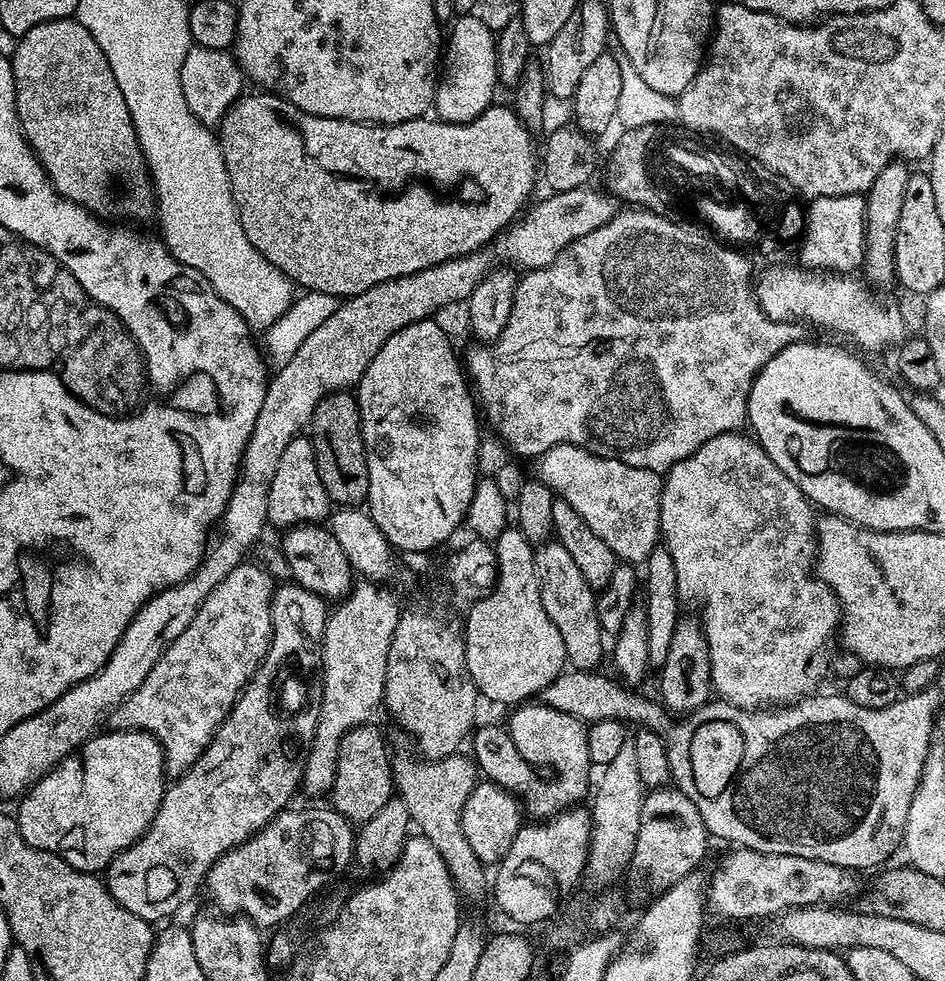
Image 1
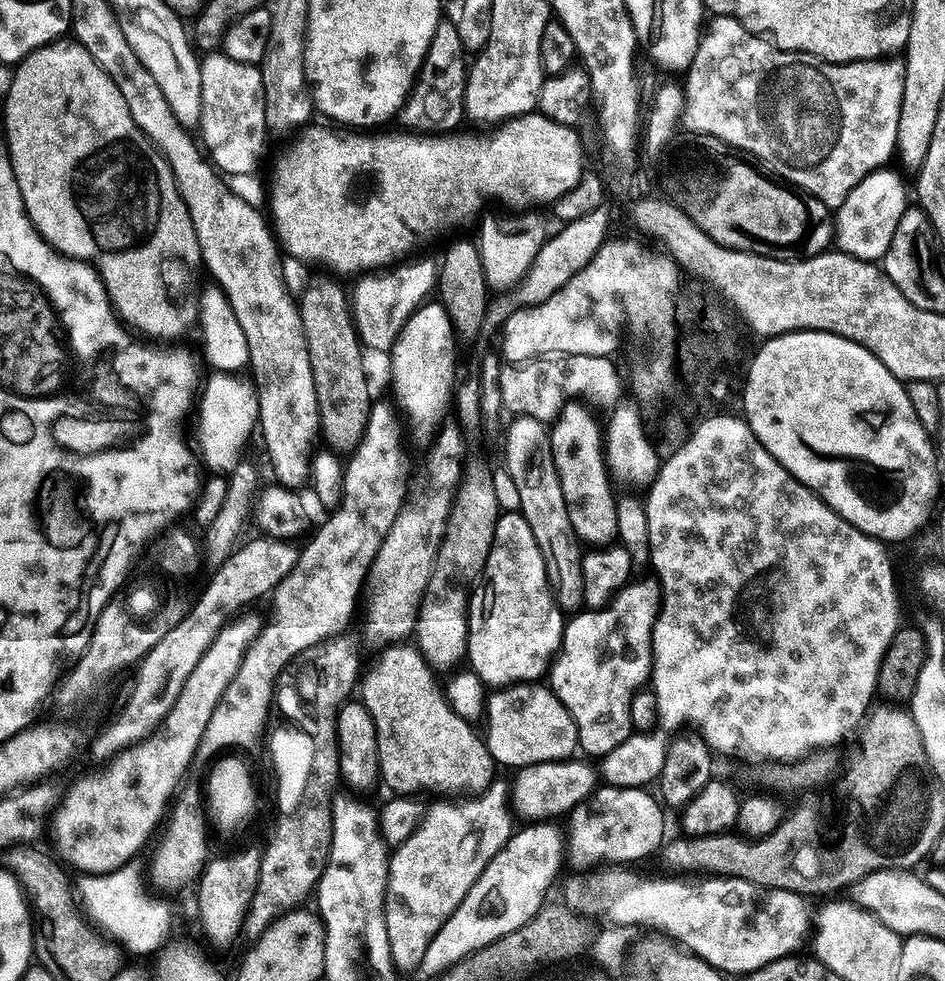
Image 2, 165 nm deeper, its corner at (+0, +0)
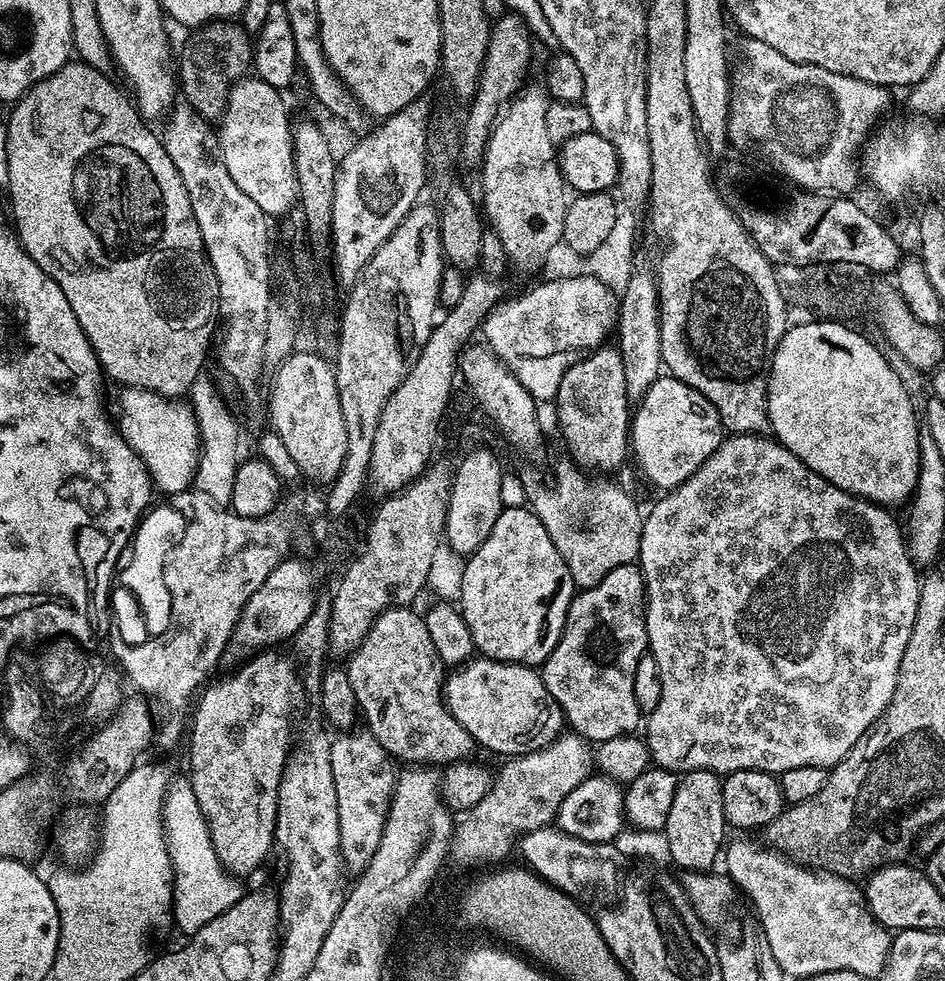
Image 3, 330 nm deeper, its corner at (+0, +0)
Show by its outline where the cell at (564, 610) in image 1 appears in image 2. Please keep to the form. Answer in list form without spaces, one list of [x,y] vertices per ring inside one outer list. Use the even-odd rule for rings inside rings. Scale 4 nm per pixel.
[[[516,416],[508,428],[508,441],[504,444],[503,467],[507,468],[510,478],[514,478],[514,487],[520,499],[520,515],[530,522],[530,530],[534,530],[534,542],[538,542],[538,550],[542,550],[542,558],[546,566],[548,584],[556,598],[556,604],[565,613],[572,614],[583,605],[582,594],[582,542],[574,534],[574,526],[570,526],[570,514],[566,514],[566,498],[562,498],[562,482],[558,482],[558,470],[554,466],[552,438],[550,428],[545,421],[535,420],[529,416]]]

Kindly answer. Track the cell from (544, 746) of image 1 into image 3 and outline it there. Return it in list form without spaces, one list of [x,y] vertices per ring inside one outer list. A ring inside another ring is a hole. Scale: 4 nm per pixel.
[[[473,658],[447,673],[442,699],[448,713],[472,736],[477,745],[497,752],[500,758],[515,758],[536,752],[552,743],[562,732],[562,713],[548,695],[541,673],[522,664],[501,664],[487,658]]]

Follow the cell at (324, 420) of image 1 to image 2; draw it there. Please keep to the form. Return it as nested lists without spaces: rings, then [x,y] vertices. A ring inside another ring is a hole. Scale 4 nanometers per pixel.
[[[339,279],[312,280],[304,288],[304,293],[298,296],[302,330],[306,334],[306,350],[310,358],[310,370],[314,374],[314,390],[318,394],[318,410],[320,411],[320,435],[323,443],[333,453],[351,454],[364,441],[364,431],[368,425],[368,416],[372,413],[374,397],[368,389],[368,380],[364,377],[364,356],[360,337],[350,311],[350,296],[339,284]]]

